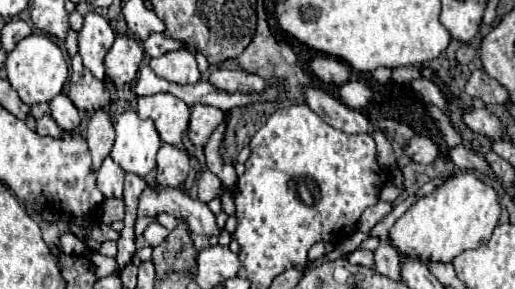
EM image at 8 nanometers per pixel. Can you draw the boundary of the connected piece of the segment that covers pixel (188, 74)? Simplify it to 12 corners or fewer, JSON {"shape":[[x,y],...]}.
{"shape":[[187,49],[165,53],[149,65],[159,77],[179,85],[201,79]]}

